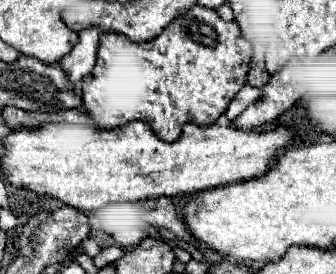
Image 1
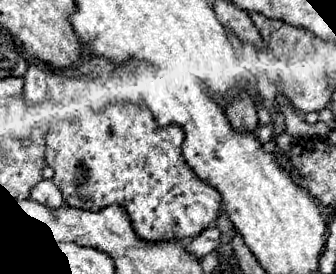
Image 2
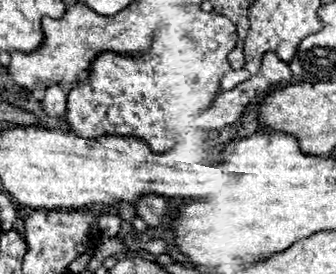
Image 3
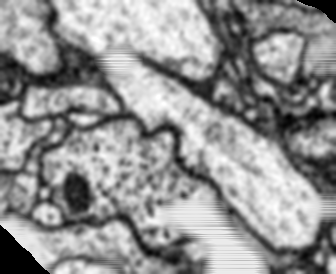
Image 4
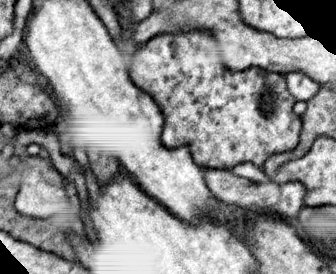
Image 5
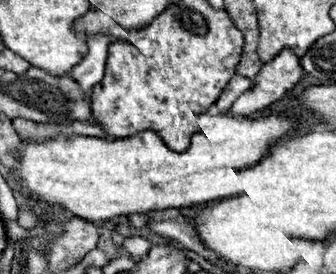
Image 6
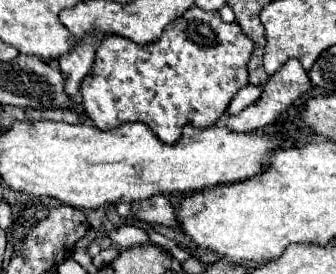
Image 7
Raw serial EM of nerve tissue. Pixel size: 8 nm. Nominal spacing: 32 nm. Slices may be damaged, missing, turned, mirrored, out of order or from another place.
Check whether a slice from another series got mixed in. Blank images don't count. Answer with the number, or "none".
none

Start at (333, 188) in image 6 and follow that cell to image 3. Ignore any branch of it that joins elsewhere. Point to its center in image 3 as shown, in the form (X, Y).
(294, 189)

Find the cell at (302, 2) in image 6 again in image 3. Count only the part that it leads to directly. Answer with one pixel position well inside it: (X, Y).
(279, 20)

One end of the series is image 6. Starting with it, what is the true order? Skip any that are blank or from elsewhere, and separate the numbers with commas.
6, 1, 7, 4, 5, 2, 3

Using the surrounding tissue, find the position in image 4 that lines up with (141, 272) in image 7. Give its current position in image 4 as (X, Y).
(276, 51)

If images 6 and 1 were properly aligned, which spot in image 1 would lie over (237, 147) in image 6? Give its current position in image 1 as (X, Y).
(246, 157)

